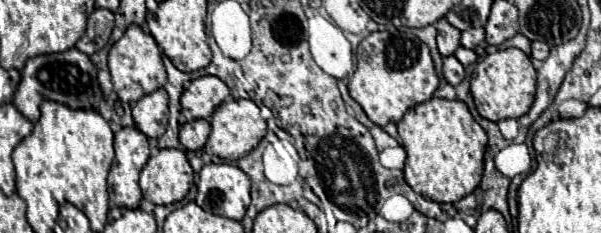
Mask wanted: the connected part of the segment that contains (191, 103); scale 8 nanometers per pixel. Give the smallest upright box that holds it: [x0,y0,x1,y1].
[181,76,231,120]

